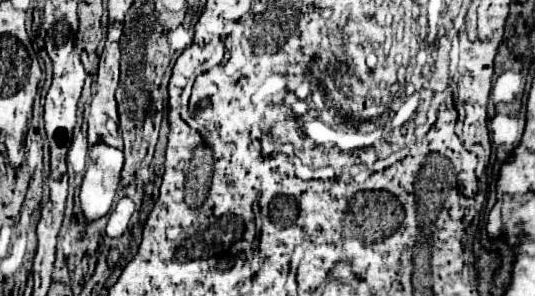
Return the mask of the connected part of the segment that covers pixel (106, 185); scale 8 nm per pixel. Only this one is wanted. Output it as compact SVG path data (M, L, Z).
M103 142L89 146L89 166L81 184L81 210L85 218L97 220L105 216L113 204L123 168L123 152Z

